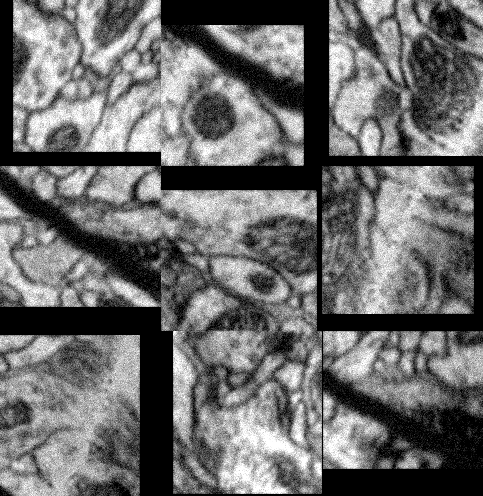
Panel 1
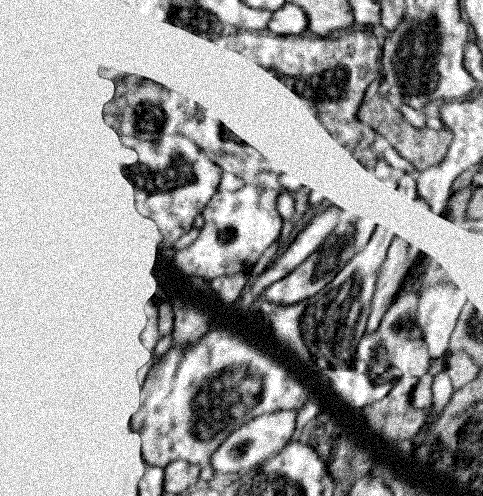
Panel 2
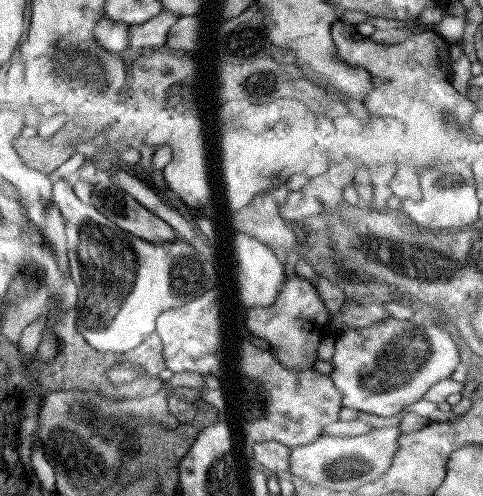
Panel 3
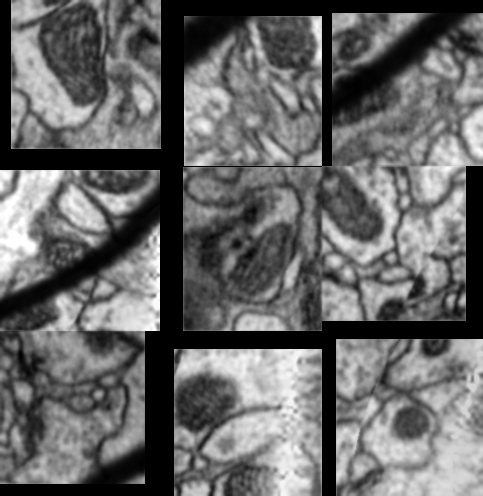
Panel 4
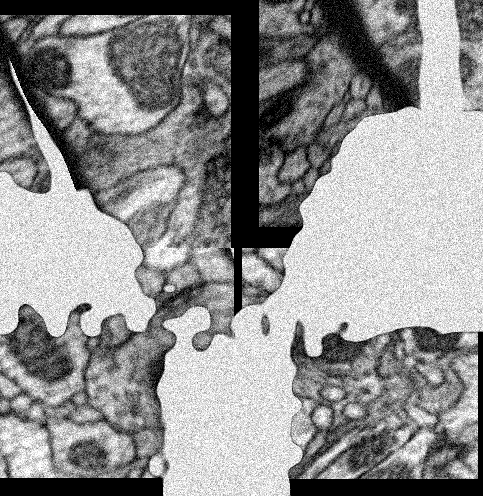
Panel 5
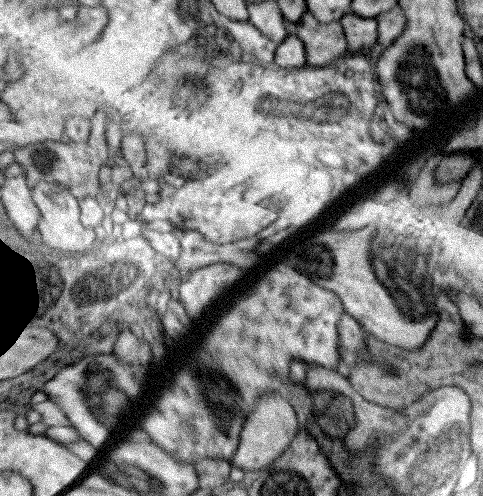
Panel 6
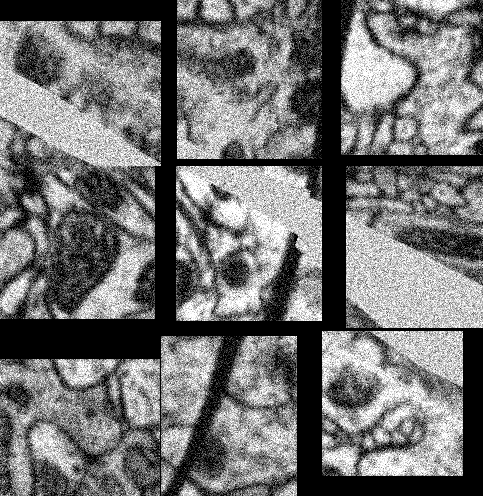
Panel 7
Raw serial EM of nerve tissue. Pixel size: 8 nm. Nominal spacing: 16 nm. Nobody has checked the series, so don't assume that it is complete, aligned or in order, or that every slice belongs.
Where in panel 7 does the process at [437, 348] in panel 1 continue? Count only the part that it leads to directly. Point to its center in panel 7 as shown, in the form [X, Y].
[446, 195]

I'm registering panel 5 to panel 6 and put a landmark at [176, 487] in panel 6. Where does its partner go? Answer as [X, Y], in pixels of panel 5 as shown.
[117, 456]

